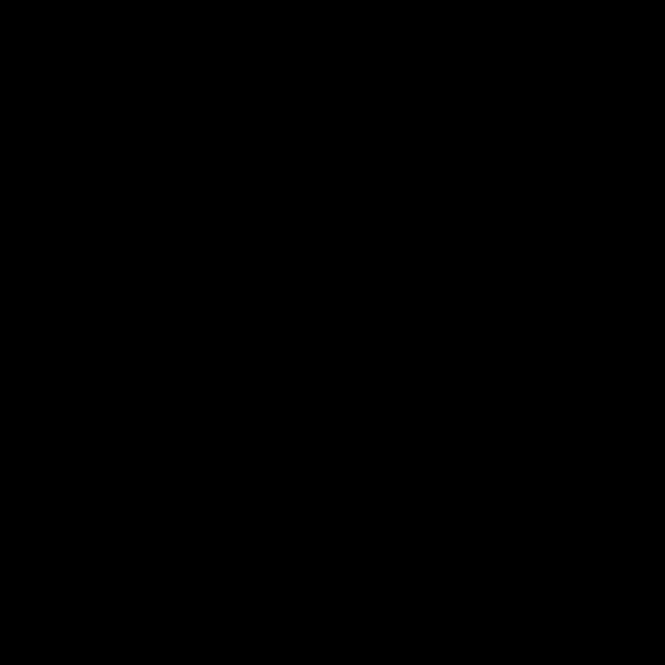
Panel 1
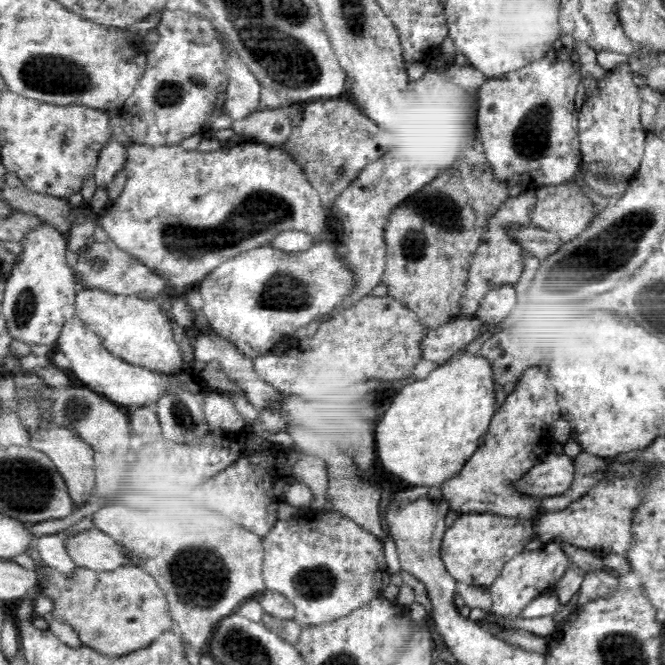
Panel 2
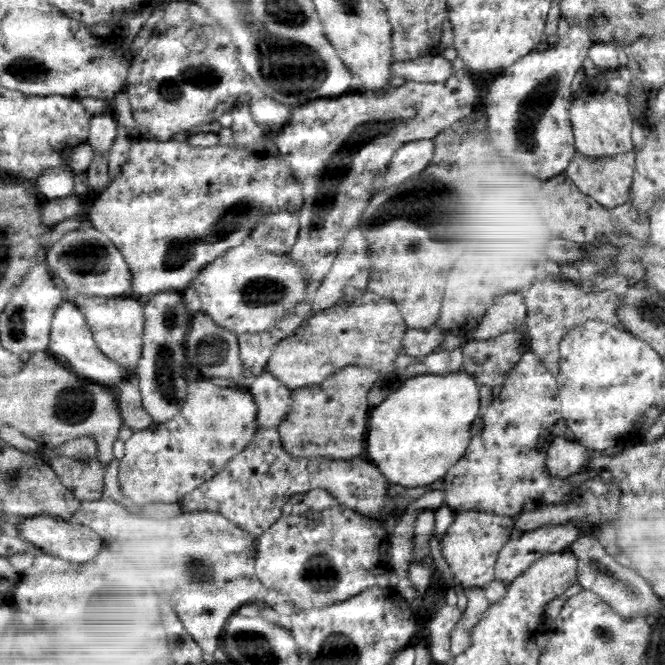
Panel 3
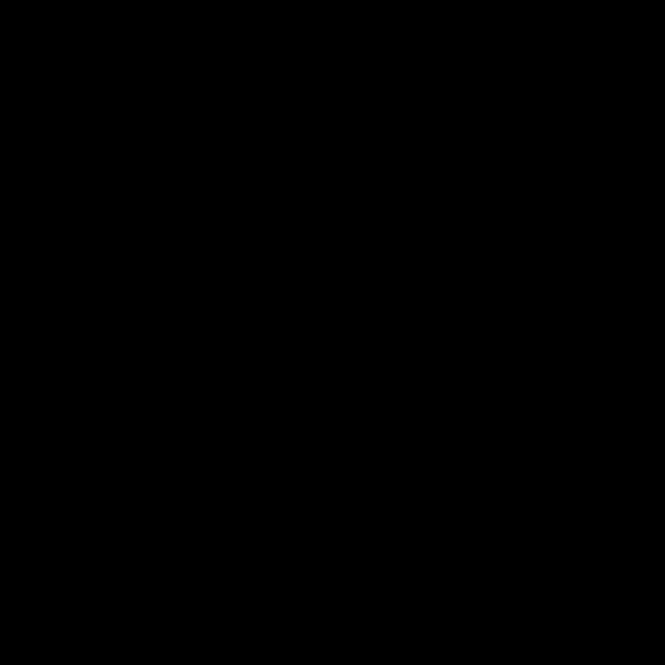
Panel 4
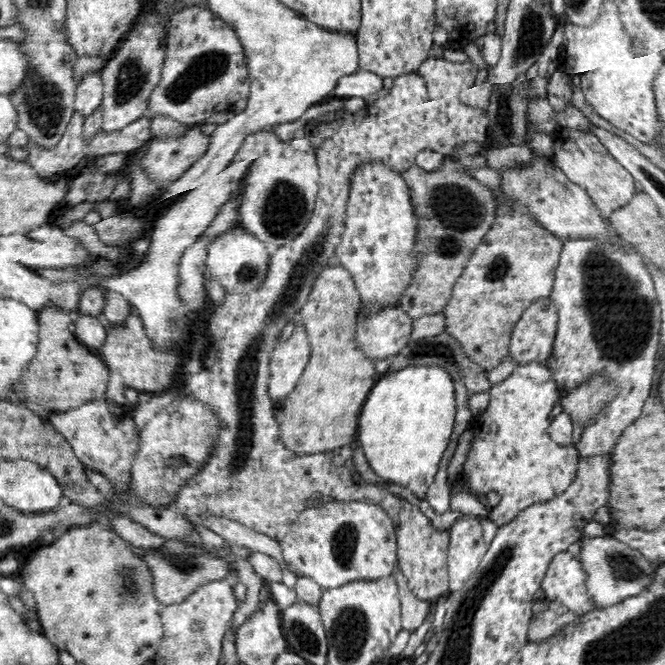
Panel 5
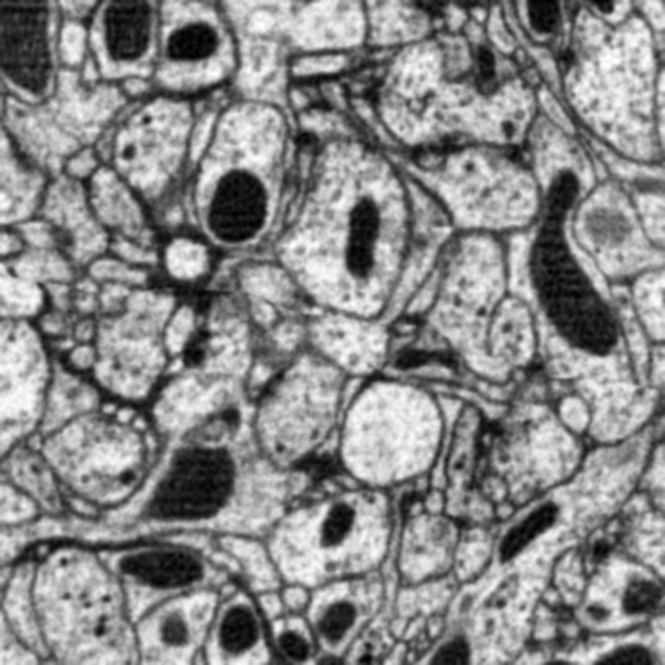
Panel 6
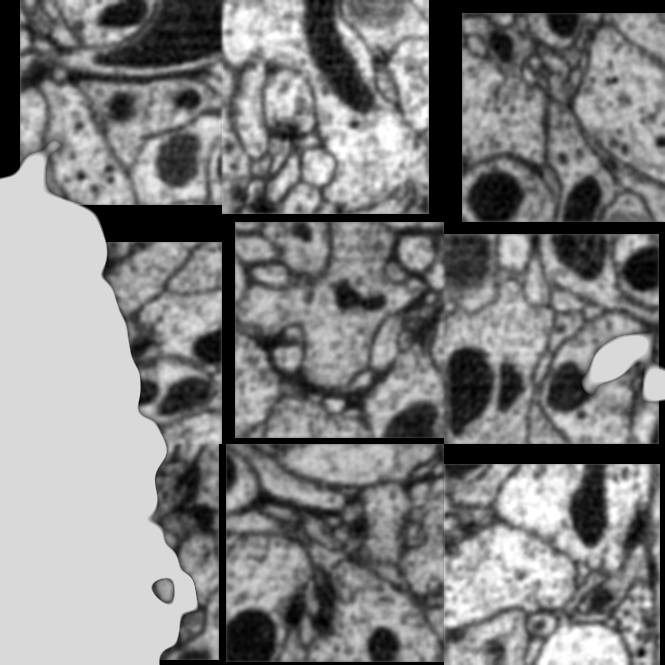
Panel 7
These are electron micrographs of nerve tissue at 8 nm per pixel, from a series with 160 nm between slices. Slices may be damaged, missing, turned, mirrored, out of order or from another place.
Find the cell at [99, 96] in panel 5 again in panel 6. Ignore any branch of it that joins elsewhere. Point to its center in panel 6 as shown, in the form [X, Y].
[72, 33]

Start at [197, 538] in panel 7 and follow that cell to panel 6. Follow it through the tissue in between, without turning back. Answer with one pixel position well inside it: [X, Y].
[430, 598]

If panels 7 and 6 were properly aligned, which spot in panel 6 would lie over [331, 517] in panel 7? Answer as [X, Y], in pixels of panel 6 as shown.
[314, 75]

